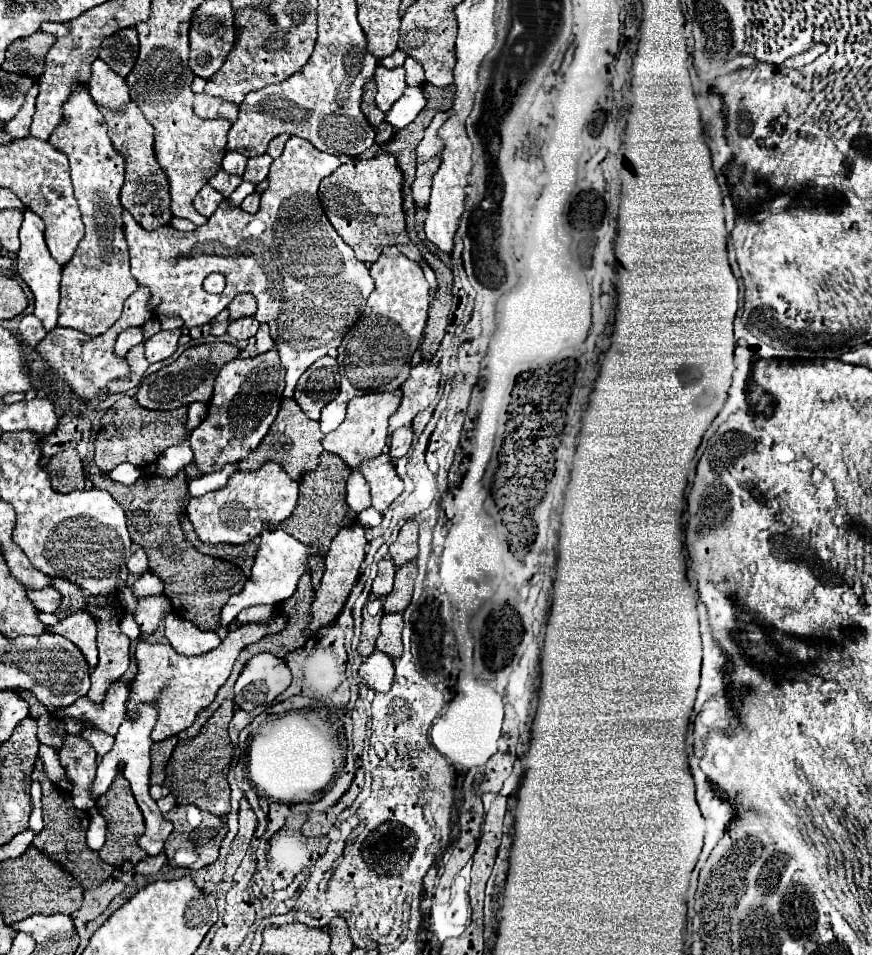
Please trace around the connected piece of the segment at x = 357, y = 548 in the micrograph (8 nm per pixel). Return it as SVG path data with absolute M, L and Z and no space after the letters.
M360 524L356 526L350 526L350 528L342 528L332 544L330 544L330 550L326 554L326 570L324 570L324 576L322 576L322 582L316 590L316 600L312 604L312 622L308 624L308 634L310 632L316 632L318 628L330 624L342 610L342 606L346 604L348 600L348 594L350 590L354 588L356 580L358 580L358 574L360 574L360 564L366 556L366 528L362 528Z

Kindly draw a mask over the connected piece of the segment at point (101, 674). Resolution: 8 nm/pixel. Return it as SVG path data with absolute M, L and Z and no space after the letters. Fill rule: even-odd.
M52 580L54 588L60 590L60 594L64 596L64 602L60 606L60 612L56 614L60 620L69 616L74 612L84 610L88 614L94 616L96 620L96 626L98 626L98 666L94 668L90 680L92 680L92 686L90 686L90 692L88 692L88 698L94 702L102 702L102 696L104 696L104 690L110 682L118 680L126 670L128 670L128 664L130 664L130 638L124 636L118 628L122 616L124 616L124 608L120 606L120 602L116 600L116 594L110 594L110 596L102 596L102 598L96 598L96 596L88 596L84 594L76 584L68 582L68 580Z

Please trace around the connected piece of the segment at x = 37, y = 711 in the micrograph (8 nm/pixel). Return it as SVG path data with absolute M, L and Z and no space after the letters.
M20 690L20 696L24 696L24 700L28 700L28 704L30 704L30 716L32 718L40 718L42 714L48 714L48 710L44 708L44 704L40 704L40 700L36 700L36 696L32 696L32 692Z

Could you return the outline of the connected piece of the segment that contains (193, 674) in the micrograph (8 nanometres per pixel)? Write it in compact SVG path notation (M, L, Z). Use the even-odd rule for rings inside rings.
M274 614L274 618L268 622L268 626L258 626L252 622L238 626L236 630L228 632L228 636L222 640L222 644L218 648L206 652L204 656L194 656L194 658L180 656L168 644L148 644L146 640L138 642L138 648L136 648L138 674L132 682L132 690L130 690L130 698L128 698L128 712L134 714L136 706L140 702L156 700L158 722L152 730L152 740L164 740L168 736L174 736L174 734L186 730L194 722L198 712L214 700L220 686L228 680L234 660L238 658L240 650L246 648L248 644L258 642L268 632L280 632L284 628L284 624L286 624L286 616Z

